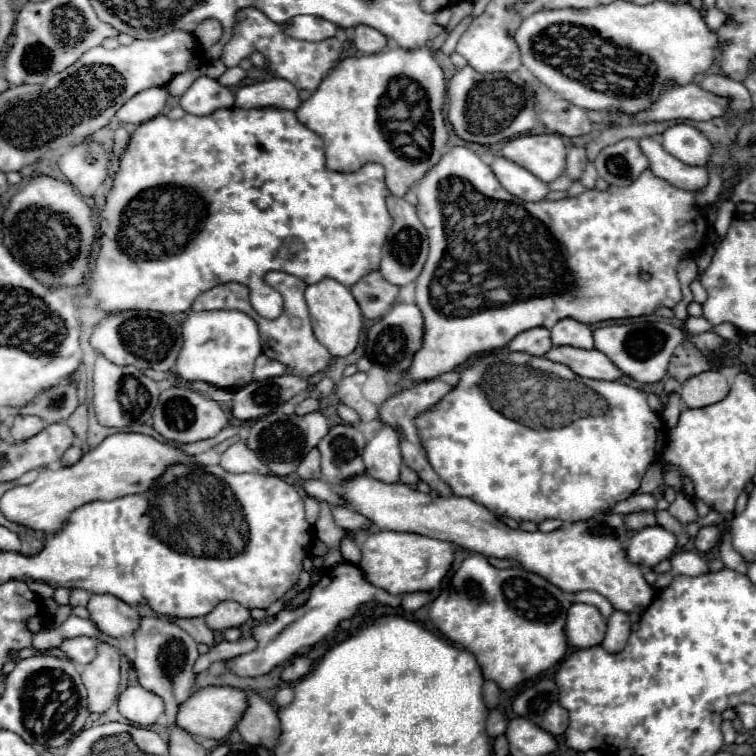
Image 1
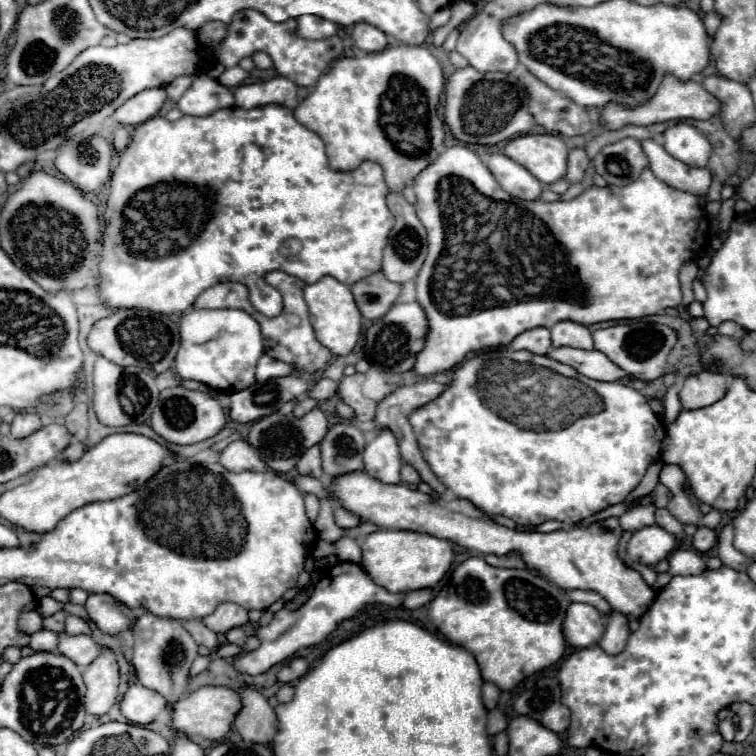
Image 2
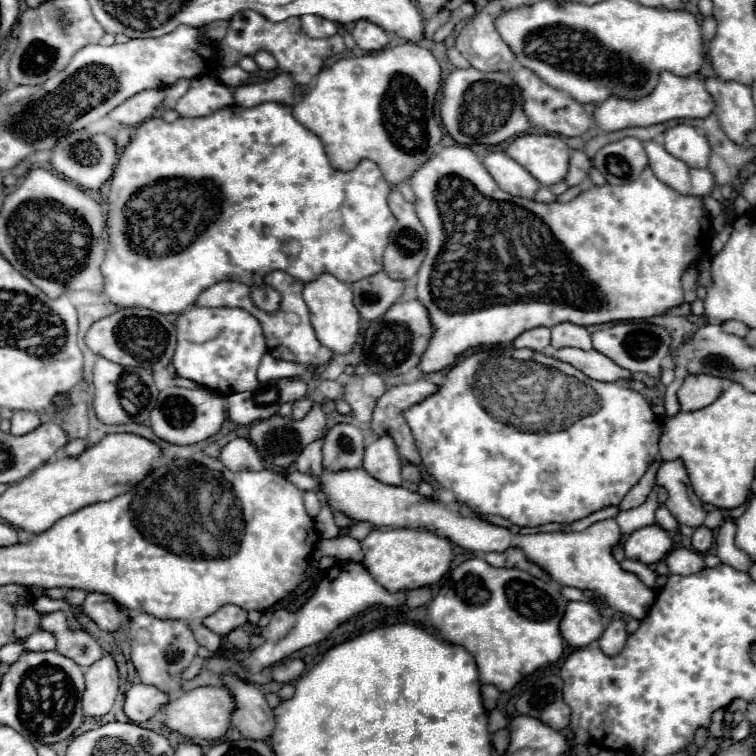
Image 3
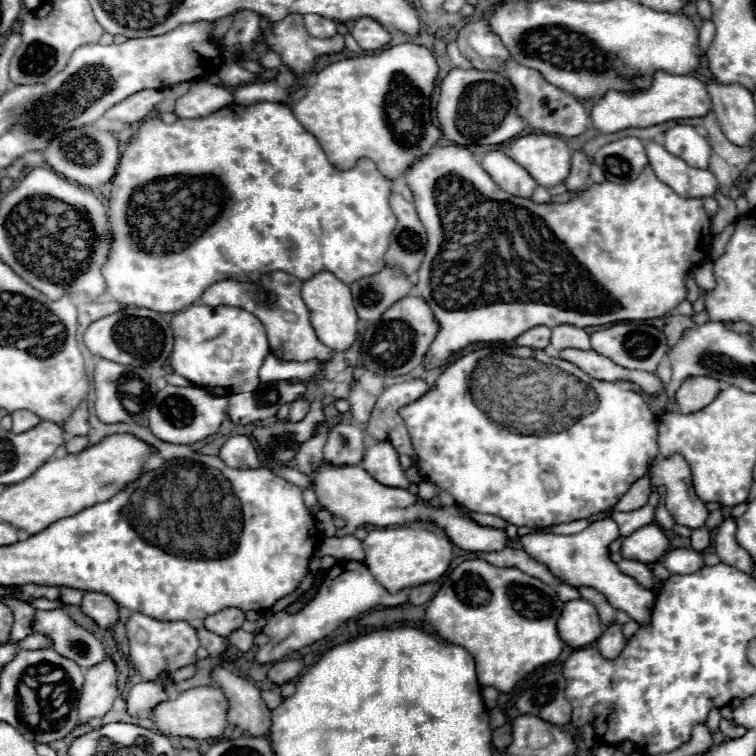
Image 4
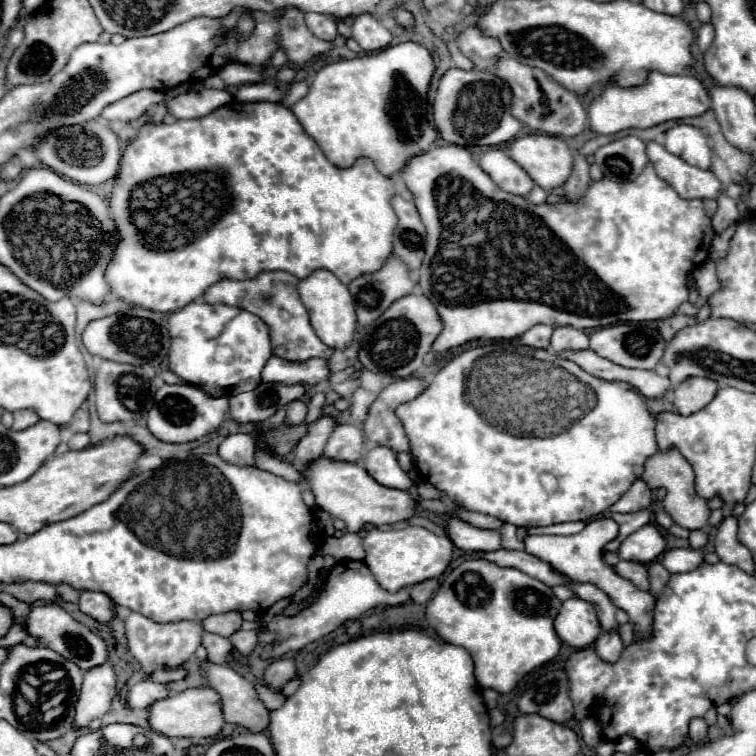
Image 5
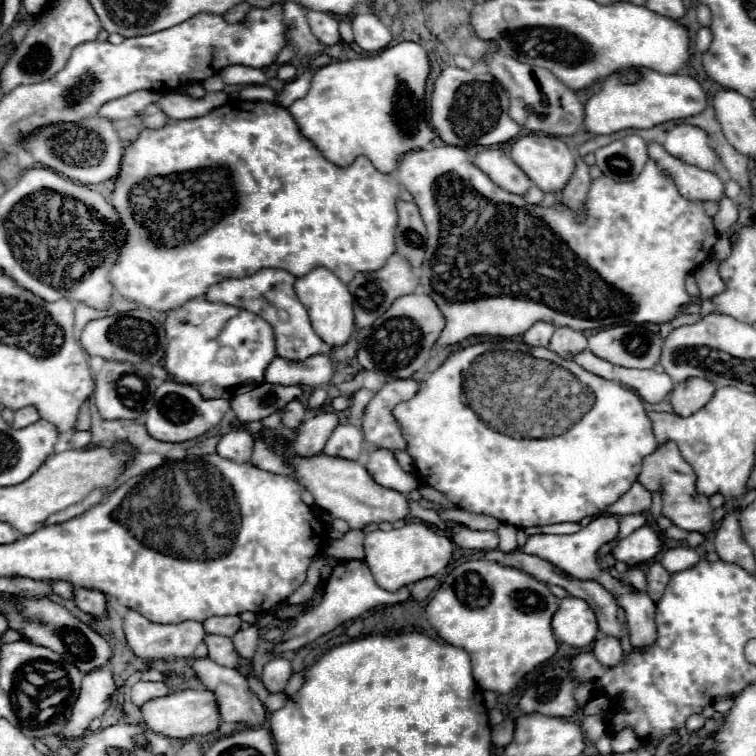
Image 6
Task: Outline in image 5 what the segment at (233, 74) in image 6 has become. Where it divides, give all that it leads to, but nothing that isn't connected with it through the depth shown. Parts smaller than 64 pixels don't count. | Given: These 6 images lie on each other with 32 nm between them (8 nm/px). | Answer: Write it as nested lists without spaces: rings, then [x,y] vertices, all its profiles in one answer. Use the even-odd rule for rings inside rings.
[[[228,62],[218,70],[218,76],[224,80],[224,84],[228,88],[232,86],[242,86],[242,84],[252,84],[252,82],[260,82],[262,76],[250,68],[246,68],[244,64],[238,62]]]

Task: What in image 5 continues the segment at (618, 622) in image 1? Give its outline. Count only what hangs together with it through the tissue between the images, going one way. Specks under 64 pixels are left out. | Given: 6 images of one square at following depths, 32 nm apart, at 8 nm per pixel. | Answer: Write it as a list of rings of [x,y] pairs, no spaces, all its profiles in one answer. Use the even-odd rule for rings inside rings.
[[[612,630],[612,632],[602,632],[596,640],[596,652],[602,660],[608,660],[608,662],[616,662],[620,658],[624,650],[624,644],[622,644],[622,638],[620,638],[620,632]]]

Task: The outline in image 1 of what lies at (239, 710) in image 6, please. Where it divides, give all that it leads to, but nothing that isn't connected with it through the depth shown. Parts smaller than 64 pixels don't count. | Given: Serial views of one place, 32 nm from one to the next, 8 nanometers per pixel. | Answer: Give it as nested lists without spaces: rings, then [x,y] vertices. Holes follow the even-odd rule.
[[[248,694],[248,710],[238,722],[236,730],[240,732],[242,740],[250,746],[262,746],[266,750],[274,750],[278,746],[278,738],[282,734],[278,714],[272,706],[262,700],[258,694]]]

